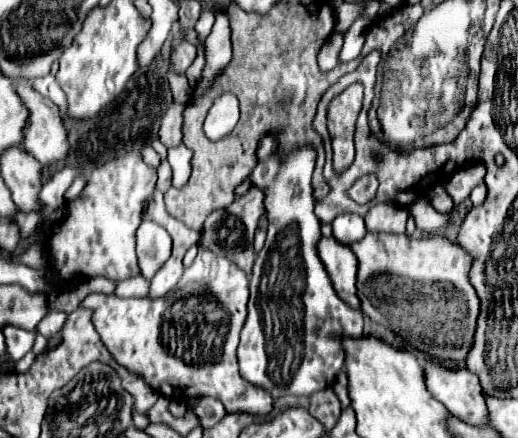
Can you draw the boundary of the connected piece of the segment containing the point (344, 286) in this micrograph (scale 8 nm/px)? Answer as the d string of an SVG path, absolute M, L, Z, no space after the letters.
M321 239L317 245L319 257L327 267L327 273L333 281L337 295L349 303L353 309L361 309L361 301L357 297L357 257L353 255L351 247L337 243L337 239Z

